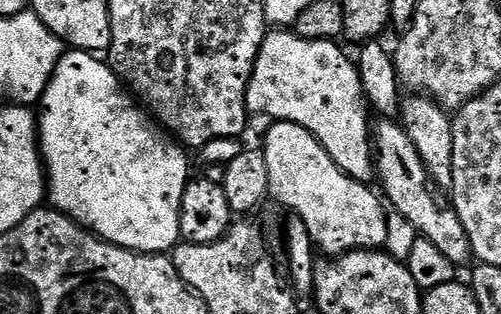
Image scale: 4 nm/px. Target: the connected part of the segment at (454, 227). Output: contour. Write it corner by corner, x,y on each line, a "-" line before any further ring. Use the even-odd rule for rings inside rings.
391,119
378,123
380,125
376,124
373,129
373,156
377,181
383,184
381,193
386,204
403,215
416,229
418,236
435,244
449,258
449,263
463,267
466,261
472,260
472,255
469,237
465,235
461,219
457,219
457,211
444,198
442,201
438,197
440,194
433,188
432,179
421,163
421,155
417,155
417,147
413,147
413,139
409,139
402,124

